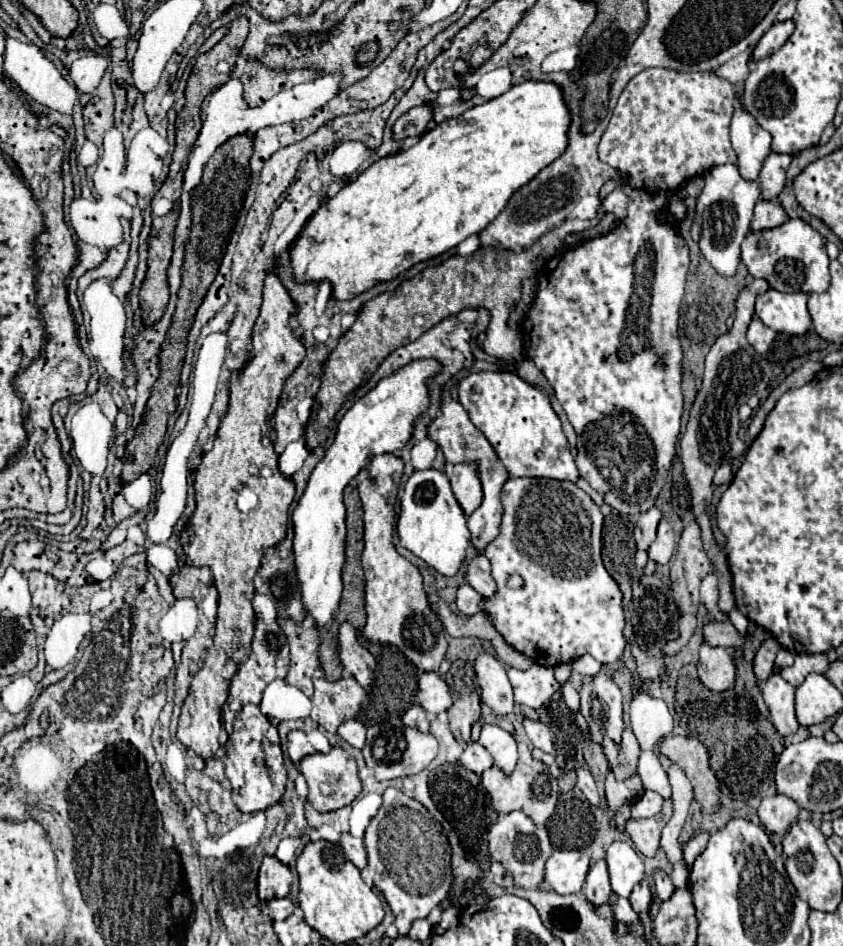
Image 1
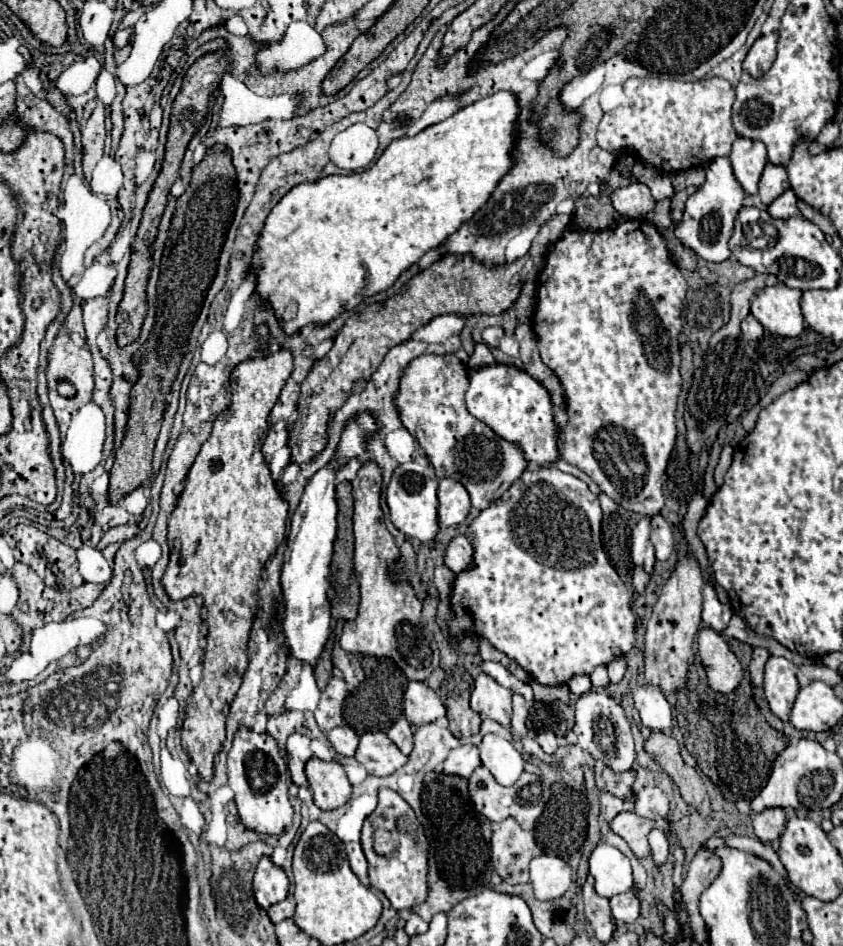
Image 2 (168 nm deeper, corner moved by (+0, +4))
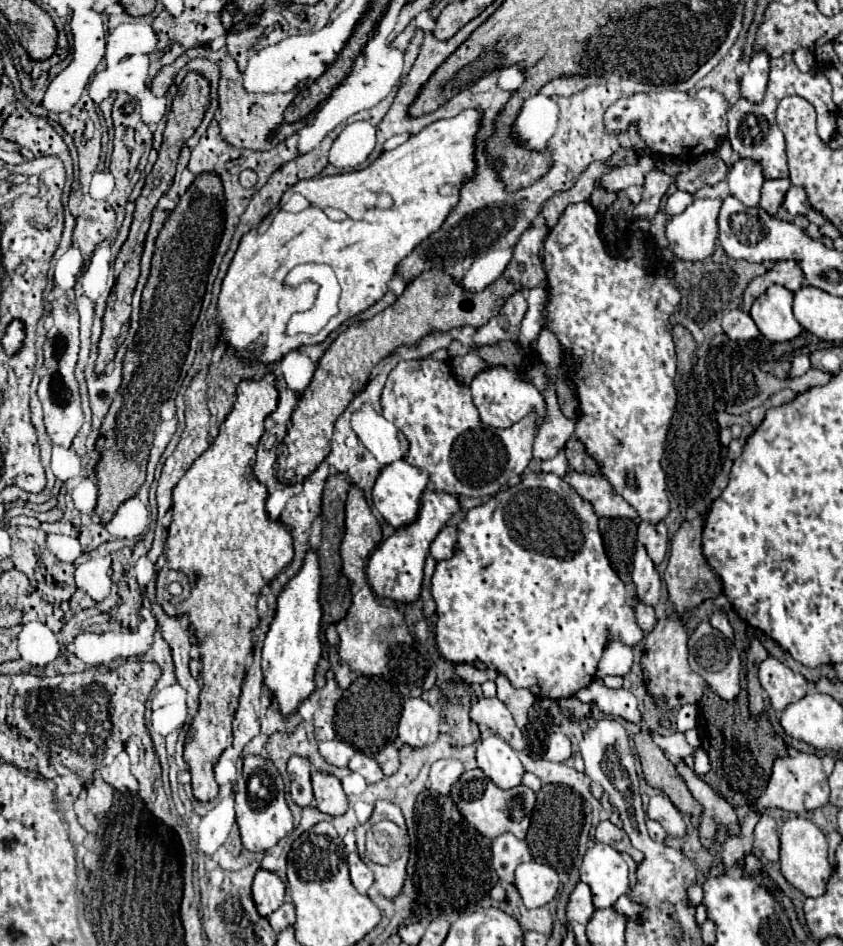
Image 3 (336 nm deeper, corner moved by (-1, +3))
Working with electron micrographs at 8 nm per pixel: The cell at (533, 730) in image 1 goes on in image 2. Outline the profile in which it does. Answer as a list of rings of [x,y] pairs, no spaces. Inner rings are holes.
[[[551,730],[539,734],[539,736],[537,736],[537,742],[541,744],[541,748],[543,748],[545,754],[553,754],[553,752],[559,748],[559,738],[557,738]]]

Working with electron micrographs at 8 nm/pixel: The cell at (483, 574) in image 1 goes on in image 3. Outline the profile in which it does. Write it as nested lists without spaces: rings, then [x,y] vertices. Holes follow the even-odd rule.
[[[446,525],[438,537],[434,539],[432,547],[430,547],[430,555],[436,559],[436,561],[444,561],[444,559],[450,559],[454,555],[454,549],[456,549],[456,529]]]

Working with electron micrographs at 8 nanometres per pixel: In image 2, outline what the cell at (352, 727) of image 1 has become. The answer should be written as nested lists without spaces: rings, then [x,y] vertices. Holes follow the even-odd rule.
[[[337,726],[327,734],[331,746],[337,750],[337,754],[341,756],[353,756],[357,750],[357,734],[349,728],[349,726]]]

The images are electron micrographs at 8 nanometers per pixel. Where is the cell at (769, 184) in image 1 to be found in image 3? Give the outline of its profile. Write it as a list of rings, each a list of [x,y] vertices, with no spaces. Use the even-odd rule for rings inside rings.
[[[766,179],[764,187],[762,187],[760,207],[764,211],[768,211],[770,215],[776,215],[788,189],[790,189],[790,181],[788,179]]]

